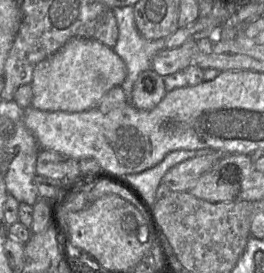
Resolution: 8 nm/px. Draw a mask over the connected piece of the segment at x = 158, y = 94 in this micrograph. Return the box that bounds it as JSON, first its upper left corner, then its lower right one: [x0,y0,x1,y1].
[131,69,167,111]

